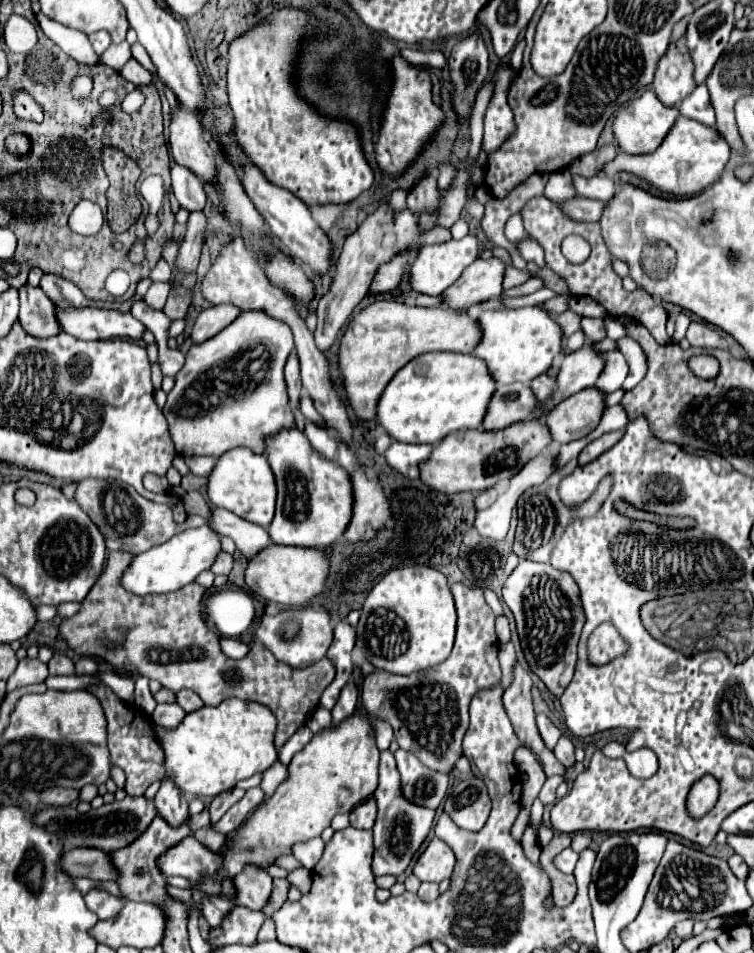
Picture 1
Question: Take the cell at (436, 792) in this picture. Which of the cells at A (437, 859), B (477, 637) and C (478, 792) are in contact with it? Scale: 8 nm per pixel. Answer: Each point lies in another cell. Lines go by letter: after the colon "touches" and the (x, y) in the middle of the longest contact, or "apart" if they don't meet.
A: apart
B: touches (423, 762)
C: touches (447, 790)

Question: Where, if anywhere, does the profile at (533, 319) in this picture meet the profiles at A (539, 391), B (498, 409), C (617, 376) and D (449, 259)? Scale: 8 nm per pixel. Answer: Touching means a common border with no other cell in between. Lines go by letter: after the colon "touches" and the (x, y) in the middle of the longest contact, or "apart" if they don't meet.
A: touches (537, 376)
B: touches (513, 382)
C: apart
D: apart

